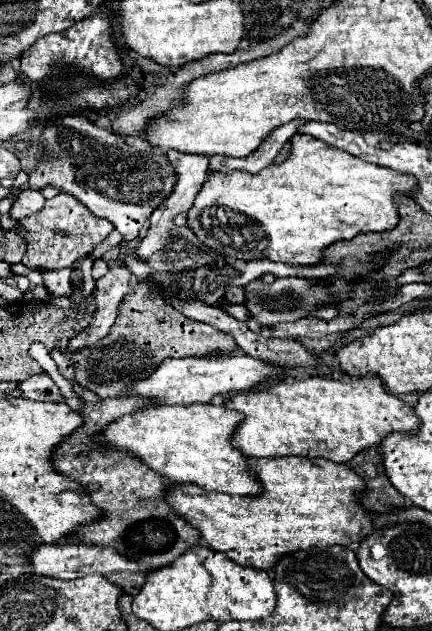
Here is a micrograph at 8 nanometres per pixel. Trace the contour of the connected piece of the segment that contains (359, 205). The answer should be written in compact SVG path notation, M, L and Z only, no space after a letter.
M296 133L290 139L290 153L288 153L288 157L282 163L272 163L272 165L264 167L260 173L248 173L248 171L222 173L222 171L210 171L208 169L208 177L206 177L200 193L194 199L192 209L188 209L188 213L186 213L186 217L188 217L186 225L210 249L214 249L214 251L234 251L238 259L246 259L246 261L250 261L250 259L270 259L270 261L282 261L282 263L288 263L288 265L316 265L320 261L320 257L322 257L320 251L324 247L328 247L330 243L334 243L334 241L352 239L356 233L394 229L396 223L398 223L398 213L396 213L396 205L394 205L392 197L396 193L410 193L414 189L416 189L416 181L412 177L406 177L402 173L394 173L392 169L384 169L384 167L378 167L378 165L372 165L372 163L364 163L362 159L358 159L358 157L354 157L350 153L344 153L344 151L332 147L332 145L326 145L320 139L312 139L312 135Z

